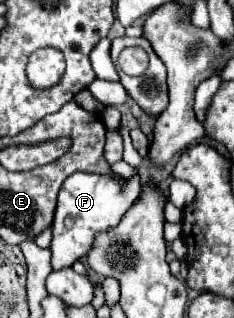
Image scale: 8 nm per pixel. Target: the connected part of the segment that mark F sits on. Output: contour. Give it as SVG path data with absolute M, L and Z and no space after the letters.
M135 171L133 177L111 177L111 175L97 175L97 173L73 173L65 179L57 209L53 217L53 239L51 239L51 267L65 269L71 267L79 257L83 257L97 231L105 231L115 227L123 213L137 201L141 191L139 173Z

